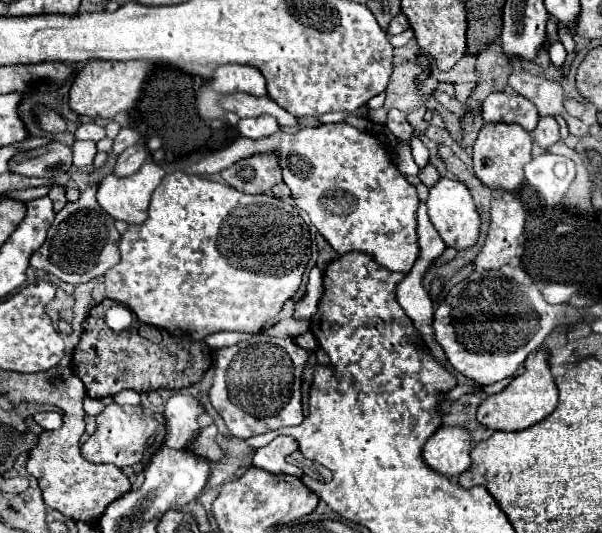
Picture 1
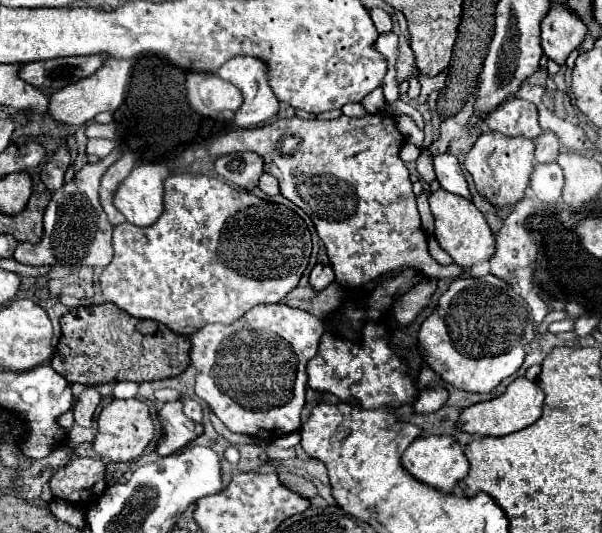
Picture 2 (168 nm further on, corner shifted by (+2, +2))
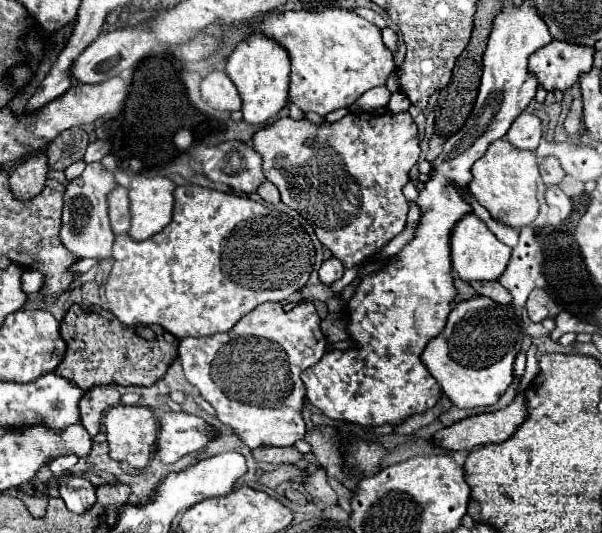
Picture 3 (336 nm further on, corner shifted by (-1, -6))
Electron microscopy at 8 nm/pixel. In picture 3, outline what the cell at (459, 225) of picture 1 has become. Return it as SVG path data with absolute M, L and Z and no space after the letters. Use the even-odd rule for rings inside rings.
M474 213L462 217L452 231L452 267L458 273L458 277L466 283L496 281L504 273L510 255L512 255L512 247L500 243L494 237L494 233L486 227L486 223Z

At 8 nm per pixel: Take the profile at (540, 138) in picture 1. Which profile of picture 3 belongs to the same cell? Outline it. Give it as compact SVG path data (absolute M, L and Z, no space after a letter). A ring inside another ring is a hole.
M546 157L546 161L540 167L540 173L542 173L542 181L546 185L560 185L562 179L566 177L566 173L560 167L560 163L558 163L556 157Z

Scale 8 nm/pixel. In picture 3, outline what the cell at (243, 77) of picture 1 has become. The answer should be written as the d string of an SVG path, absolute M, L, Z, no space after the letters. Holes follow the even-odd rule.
M254 33L246 39L242 39L234 51L228 57L226 73L230 75L232 83L238 87L242 97L242 113L244 121L252 125L268 123L272 117L278 115L278 111L288 101L288 85L290 85L290 57L278 41L272 37L266 37L262 33Z

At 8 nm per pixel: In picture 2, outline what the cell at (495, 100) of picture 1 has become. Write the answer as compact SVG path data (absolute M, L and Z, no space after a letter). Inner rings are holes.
M513 97L511 101L503 101L495 113L489 113L487 117L487 127L501 131L509 137L519 137L525 135L529 139L535 139L541 129L539 129L539 115L535 105L531 105L525 99Z

